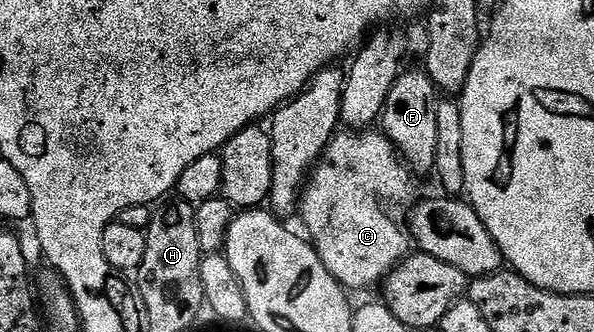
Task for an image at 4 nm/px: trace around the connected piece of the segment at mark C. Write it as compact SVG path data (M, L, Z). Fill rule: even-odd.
M369 128L364 132L338 132L333 135L333 139L329 141L328 148L318 160L317 165L313 167L301 192L301 201L299 203L299 215L301 214L301 222L305 225L304 233L307 235L308 241L316 250L319 260L323 260L323 264L327 268L327 272L331 272L331 276L335 276L335 280L344 286L346 291L354 292L353 290L365 290L368 286L373 286L382 281L385 275L405 258L408 258L411 253L411 239L407 233L406 227L401 226L392 218L391 215L385 214L385 202L401 202L413 190L414 175L411 173L408 166L401 160L400 154L391 144L391 140L384 132L378 132L376 129Z

